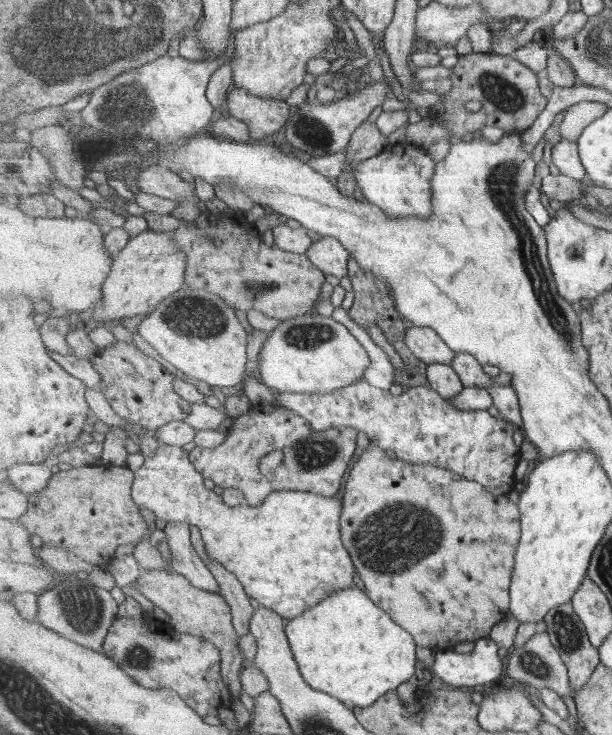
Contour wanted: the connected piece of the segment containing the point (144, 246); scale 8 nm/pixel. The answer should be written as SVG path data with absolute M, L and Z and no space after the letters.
M146 229L131 238L127 246L113 259L113 269L103 285L103 305L94 310L92 320L111 322L123 318L135 318L137 314L148 316L173 293L185 286L187 254L173 240L175 230L154 232Z

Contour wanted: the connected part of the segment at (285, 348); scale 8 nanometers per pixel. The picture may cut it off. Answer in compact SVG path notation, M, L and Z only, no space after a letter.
M309 313L280 321L269 337L265 339L257 361L260 369L257 376L272 391L301 395L332 394L335 390L341 390L361 381L365 375L365 369L371 365L371 356L369 356L367 348L353 336L353 333L343 323L336 321L331 316L325 317Z

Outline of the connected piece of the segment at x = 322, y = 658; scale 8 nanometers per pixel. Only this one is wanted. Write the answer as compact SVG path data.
M351 586L351 588L345 588L345 590L333 592L333 594L331 594L331 596L327 596L323 602L319 602L317 604L321 604L321 606L313 606L313 608L305 610L301 616L297 616L287 621L286 625L286 633L288 634L293 654L295 654L296 662L300 667L300 672L303 674L303 678L305 678L305 680L309 683L309 686L312 686L315 690L325 691L332 697L343 701L347 706L369 708L369 706L373 706L373 704L375 704L375 702L377 702L383 694L387 694L389 690L395 691L397 686L401 686L401 684L405 684L405 682L411 680L411 678L413 678L413 674L420 676L419 670L421 666L417 660L418 643L415 642L415 638L413 638L413 635L408 630L405 630L403 626L399 626L399 624L391 618L391 615L388 612L385 612L385 610L383 610L380 606L377 606L367 593L366 589L363 591L356 586Z

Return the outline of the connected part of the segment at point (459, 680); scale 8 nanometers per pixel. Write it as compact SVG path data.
M490 636L475 642L475 649L469 653L457 653L453 650L437 650L433 665L433 674L439 684L445 687L475 689L482 684L495 682L503 674L503 660L499 656L499 644Z

